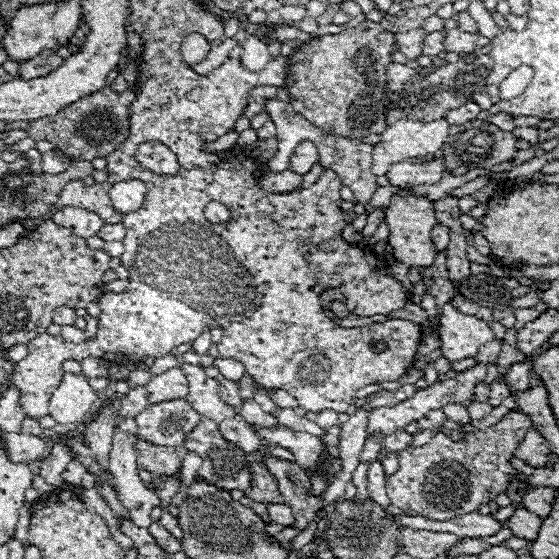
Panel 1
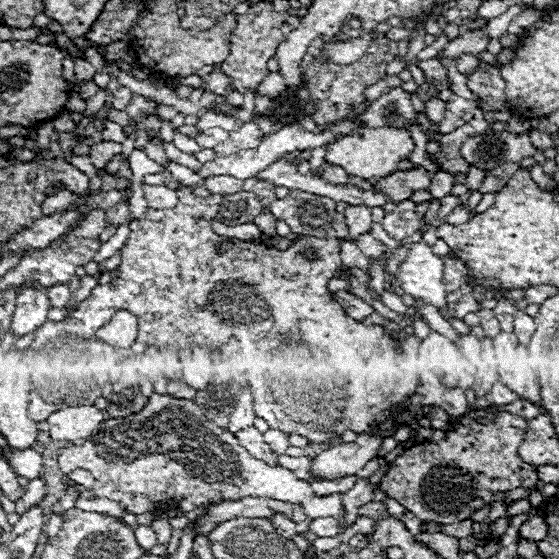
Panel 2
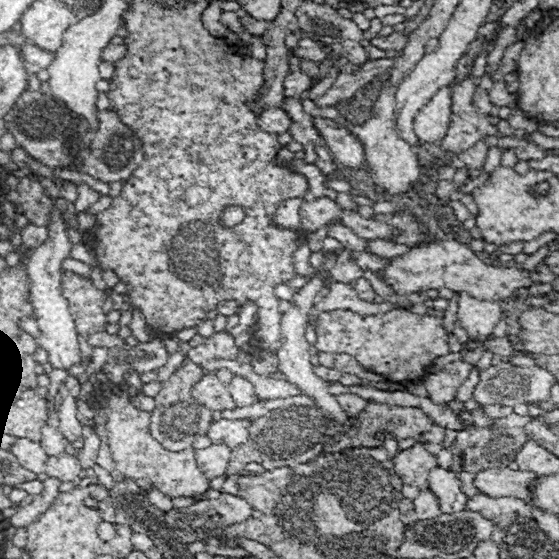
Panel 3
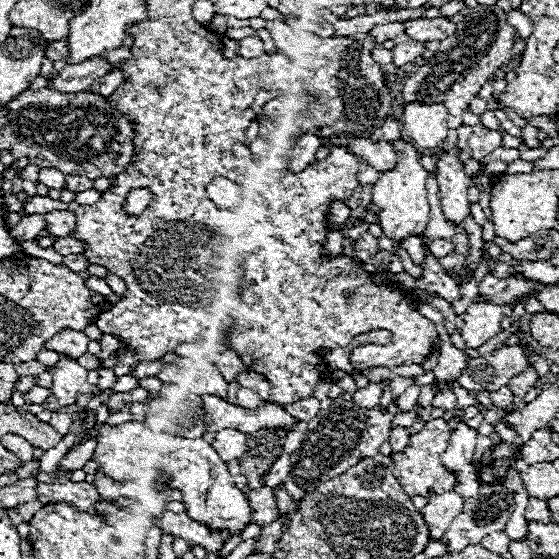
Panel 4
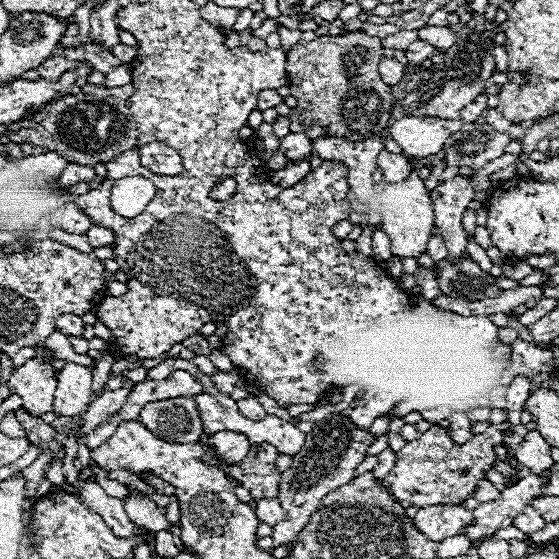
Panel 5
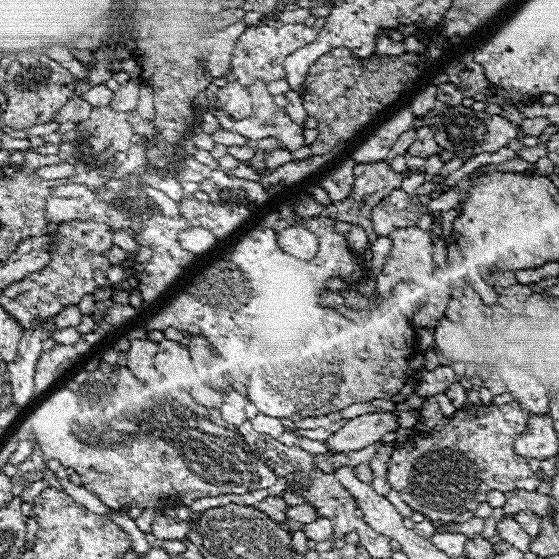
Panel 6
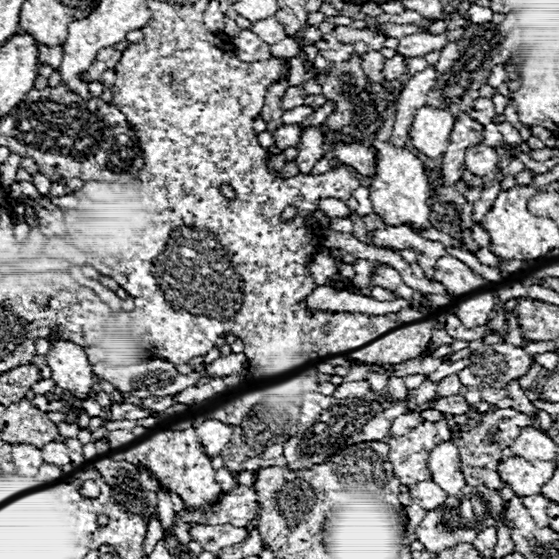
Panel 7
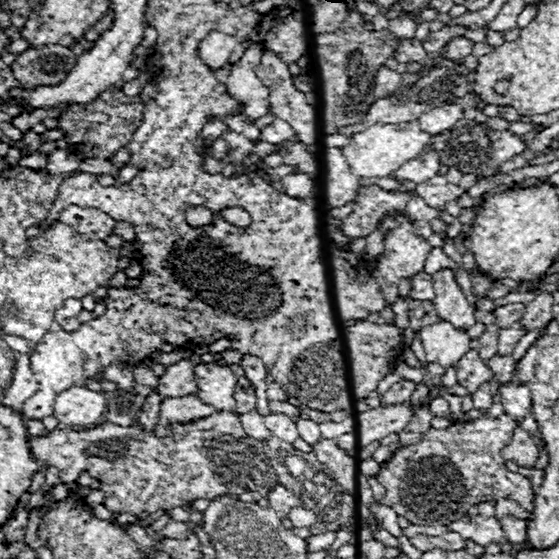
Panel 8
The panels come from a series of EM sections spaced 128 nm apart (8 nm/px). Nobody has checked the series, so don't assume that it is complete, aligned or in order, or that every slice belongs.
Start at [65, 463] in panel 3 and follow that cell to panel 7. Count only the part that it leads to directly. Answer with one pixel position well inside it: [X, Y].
[49, 471]

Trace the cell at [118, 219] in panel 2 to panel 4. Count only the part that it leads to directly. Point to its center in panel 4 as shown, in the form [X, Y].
[68, 246]

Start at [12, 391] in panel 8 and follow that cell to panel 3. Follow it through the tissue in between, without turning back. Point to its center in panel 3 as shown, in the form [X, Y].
[31, 454]

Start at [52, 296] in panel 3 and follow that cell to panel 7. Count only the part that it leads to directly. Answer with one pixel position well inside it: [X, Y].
[71, 370]

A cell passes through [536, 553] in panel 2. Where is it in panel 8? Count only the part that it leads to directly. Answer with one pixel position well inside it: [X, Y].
[484, 531]

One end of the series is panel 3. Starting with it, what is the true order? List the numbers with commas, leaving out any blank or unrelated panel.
3, 7, 4, 5, 1, 8, 6, 2

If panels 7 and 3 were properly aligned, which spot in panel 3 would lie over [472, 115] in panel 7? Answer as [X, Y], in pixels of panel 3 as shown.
[469, 108]

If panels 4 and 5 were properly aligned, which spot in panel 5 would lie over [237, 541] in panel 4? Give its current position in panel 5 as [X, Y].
[235, 548]

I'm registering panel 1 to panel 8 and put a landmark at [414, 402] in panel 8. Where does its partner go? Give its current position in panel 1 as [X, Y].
[429, 401]

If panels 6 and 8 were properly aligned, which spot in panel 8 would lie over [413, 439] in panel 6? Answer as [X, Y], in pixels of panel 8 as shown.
[399, 449]

